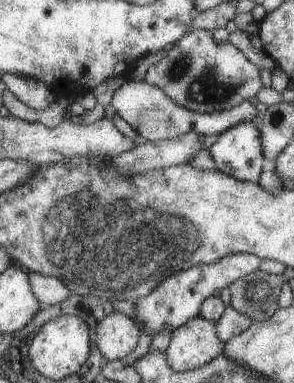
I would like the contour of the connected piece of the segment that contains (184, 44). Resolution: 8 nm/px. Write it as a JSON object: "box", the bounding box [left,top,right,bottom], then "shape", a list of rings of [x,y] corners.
{"box":[144,30,262,113],"shape":[[[193,30],[180,38],[157,64],[153,64],[147,70],[144,80],[153,86],[159,86],[173,102],[180,103],[189,110],[211,113],[240,105],[241,102],[253,98],[261,90],[262,76],[259,74],[259,67],[251,64],[243,52],[237,50],[229,41],[219,44],[213,38],[212,30]]]}

